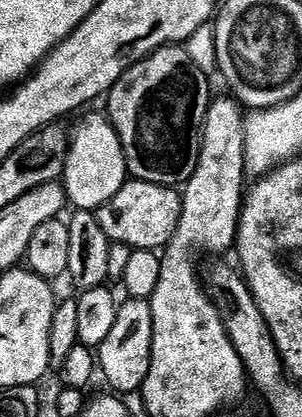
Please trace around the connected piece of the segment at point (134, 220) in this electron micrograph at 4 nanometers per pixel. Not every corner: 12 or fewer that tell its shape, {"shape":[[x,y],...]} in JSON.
{"shape":[[131,179],[97,214],[112,244],[158,252],[177,233],[176,188]]}

